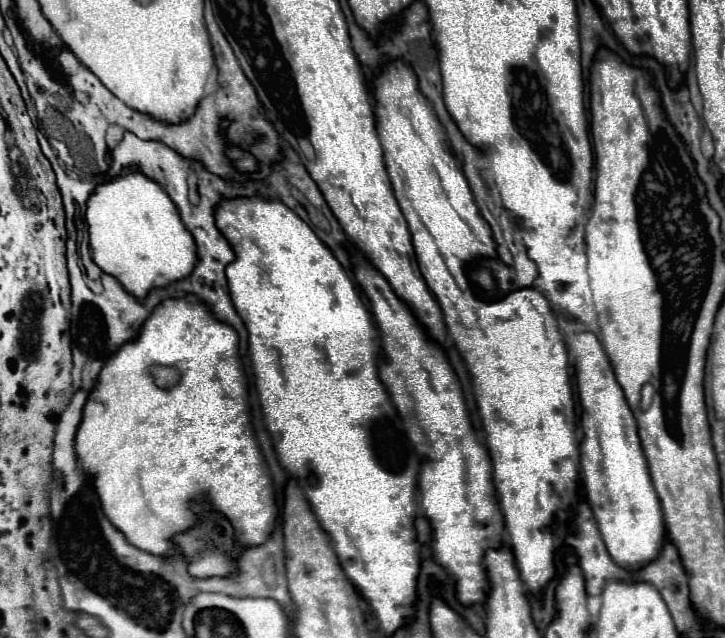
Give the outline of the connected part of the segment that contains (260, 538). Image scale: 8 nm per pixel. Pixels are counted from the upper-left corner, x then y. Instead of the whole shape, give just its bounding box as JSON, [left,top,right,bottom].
[75,296,277,554]

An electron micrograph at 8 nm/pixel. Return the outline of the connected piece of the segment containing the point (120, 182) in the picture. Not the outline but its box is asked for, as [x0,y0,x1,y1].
[85,168,197,302]

